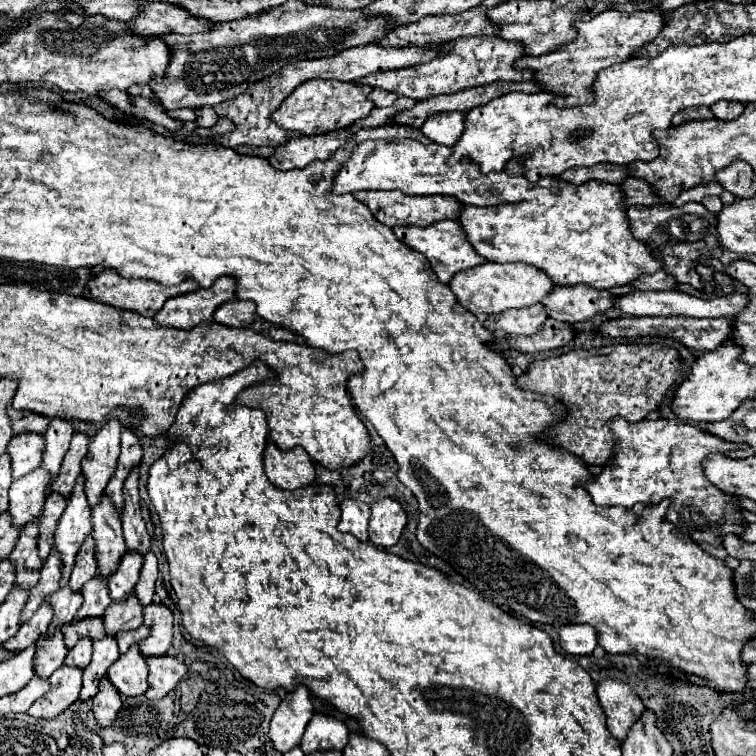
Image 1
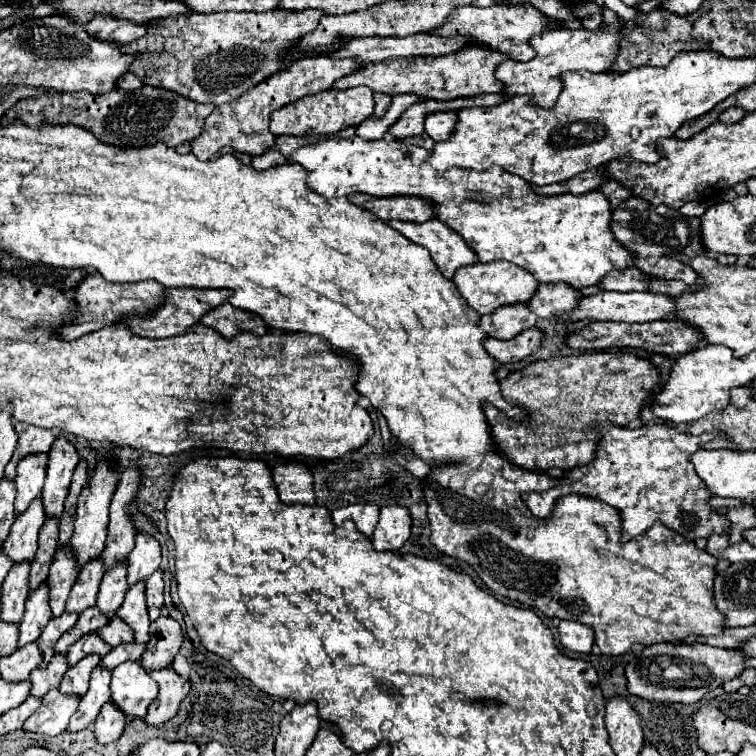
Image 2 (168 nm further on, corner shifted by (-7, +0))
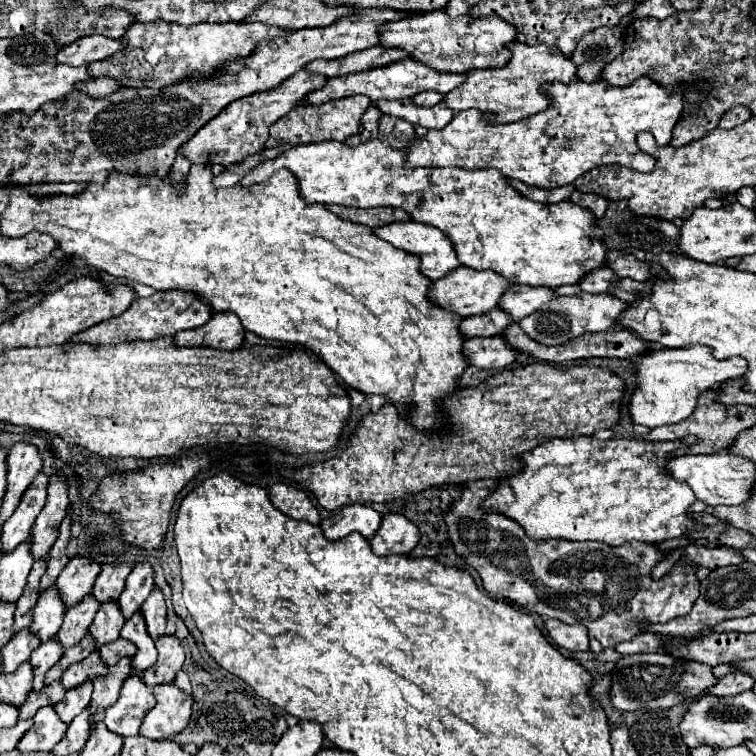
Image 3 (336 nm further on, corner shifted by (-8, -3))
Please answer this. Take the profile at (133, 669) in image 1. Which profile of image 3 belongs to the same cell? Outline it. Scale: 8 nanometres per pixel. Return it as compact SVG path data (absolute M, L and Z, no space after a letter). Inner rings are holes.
M130 675L124 681L120 699L108 707L108 711L104 711L104 723L110 731L122 737L138 735L142 719L154 707L154 701L156 699L144 681L138 675Z

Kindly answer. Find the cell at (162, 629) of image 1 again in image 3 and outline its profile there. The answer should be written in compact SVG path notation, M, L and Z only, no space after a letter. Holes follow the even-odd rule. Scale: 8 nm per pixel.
M162 635L160 639L156 639L156 649L158 659L152 667L148 667L148 671L144 671L142 677L148 687L154 687L158 683L172 683L176 671L184 663L184 649L176 635Z

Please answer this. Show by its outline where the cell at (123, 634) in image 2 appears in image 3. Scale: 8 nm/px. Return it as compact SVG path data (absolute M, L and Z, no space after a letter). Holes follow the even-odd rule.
M118 637L116 641L106 643L104 647L98 647L98 651L100 651L100 657L106 661L106 665L116 665L118 659L122 659L126 655L132 657L136 653L136 645L128 643L128 639L124 639L124 637Z

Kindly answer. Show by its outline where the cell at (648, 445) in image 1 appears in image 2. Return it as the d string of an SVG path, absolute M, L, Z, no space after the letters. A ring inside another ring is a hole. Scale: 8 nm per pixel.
M653 424L653 426L641 426L641 428L623 428L623 426L605 426L601 430L599 436L599 444L595 450L595 458L589 464L583 466L575 466L569 472L565 472L555 486L551 486L545 492L525 492L523 494L523 502L527 504L529 512L535 518L549 518L553 512L555 502L561 496L567 494L581 494L587 498L595 498L601 500L613 508L619 510L621 516L621 538L623 542L629 542L631 538L639 536L641 532L645 532L647 528L651 528L655 522L661 522L663 526L679 532L681 536L685 536L687 540L695 540L695 538L709 538L711 534L725 534L727 532L727 518L719 512L715 512L709 506L709 498L711 494L707 492L703 480L699 480L699 476L695 476L695 468L691 468L689 456L693 452L699 450L699 438L679 432L673 426L667 424Z

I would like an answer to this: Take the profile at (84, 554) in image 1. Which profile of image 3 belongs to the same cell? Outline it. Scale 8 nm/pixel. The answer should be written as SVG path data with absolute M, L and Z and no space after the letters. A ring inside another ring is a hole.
M88 593L76 607L66 609L64 623L56 635L64 649L76 645L88 633L88 627L92 625L98 607L100 603L96 603L96 599L92 599L92 593Z

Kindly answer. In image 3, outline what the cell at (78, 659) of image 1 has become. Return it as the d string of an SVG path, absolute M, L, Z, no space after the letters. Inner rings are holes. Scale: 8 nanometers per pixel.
M84 683L84 687L74 687L72 691L66 691L64 699L56 703L54 709L64 723L70 723L78 713L82 713L88 707L90 695L92 695L92 683Z

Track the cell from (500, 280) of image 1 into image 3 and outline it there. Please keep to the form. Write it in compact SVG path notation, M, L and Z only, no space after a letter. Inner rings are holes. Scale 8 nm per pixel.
M460 265L454 271L450 271L446 277L434 281L428 291L428 297L436 305L452 313L458 313L460 317L470 317L470 315L480 315L496 309L500 305L504 291L508 291L508 287L510 283L502 275L496 275L494 271L472 271L472 267Z

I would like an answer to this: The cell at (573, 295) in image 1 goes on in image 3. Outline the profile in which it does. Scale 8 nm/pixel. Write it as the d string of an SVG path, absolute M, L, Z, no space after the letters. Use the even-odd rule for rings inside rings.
M512 285L502 301L500 307L510 313L512 319L520 321L526 315L532 315L534 311L538 311L538 307L542 307L544 303L550 303L552 299L556 299L554 289L550 287L524 287L524 285Z

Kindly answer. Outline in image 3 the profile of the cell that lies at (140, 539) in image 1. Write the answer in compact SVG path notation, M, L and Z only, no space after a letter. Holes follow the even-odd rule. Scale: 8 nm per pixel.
M142 561L142 563L136 563L132 573L128 575L126 579L126 587L124 591L120 593L120 609L124 613L126 619L132 617L132 613L136 609L140 609L142 601L152 593L154 589L154 569L150 563Z

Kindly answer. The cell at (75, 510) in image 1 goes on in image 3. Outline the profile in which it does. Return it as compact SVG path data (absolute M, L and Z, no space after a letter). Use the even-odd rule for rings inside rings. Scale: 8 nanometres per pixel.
M48 587L48 591L42 591L38 597L38 603L34 607L34 623L30 625L30 631L38 635L40 641L54 637L62 625L64 611L66 607L60 599L60 591L56 591L56 587Z

